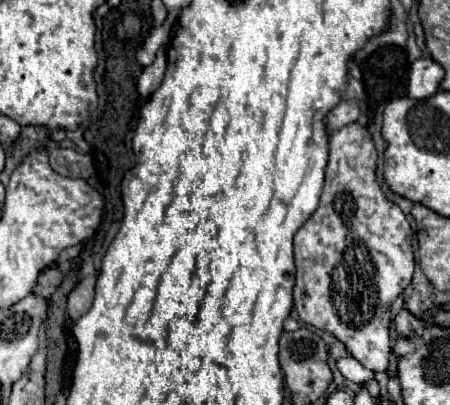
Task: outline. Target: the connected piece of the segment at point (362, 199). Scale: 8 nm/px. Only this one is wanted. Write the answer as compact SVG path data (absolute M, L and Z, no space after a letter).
M349 123L349 125L341 127L339 131L335 131L329 137L329 165L325 169L325 187L323 187L323 193L321 193L321 203L319 203L317 211L309 217L309 221L295 233L297 283L295 283L295 289L293 289L293 297L295 297L295 309L297 309L299 317L305 323L309 323L309 325L313 325L317 329L323 329L327 333L333 333L337 339L345 341L347 349L353 353L353 357L363 367L367 367L371 371L387 371L389 369L389 355L391 355L391 347L393 347L393 341L391 341L391 335L389 335L391 303L411 283L411 277L413 277L413 247L411 247L413 233L411 233L411 225L409 225L407 217L403 215L403 211L391 199L387 199L387 195L383 193L381 185L377 183L375 169L377 169L377 151L375 151L375 145L373 145L373 139L371 139L371 133L369 133L367 127L363 127L359 123Z

